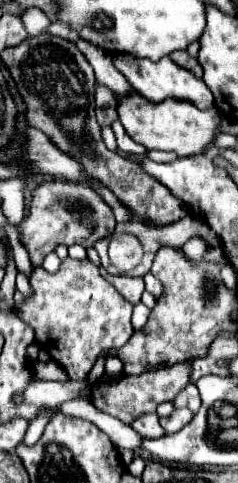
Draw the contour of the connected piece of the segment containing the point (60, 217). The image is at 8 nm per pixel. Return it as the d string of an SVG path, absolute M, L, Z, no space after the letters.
M47 180L31 192L29 214L23 218L19 230L31 264L37 268L41 266L43 258L51 254L59 244L83 244L85 248L89 248L97 240L111 236L115 230L115 216L95 190L73 182Z

